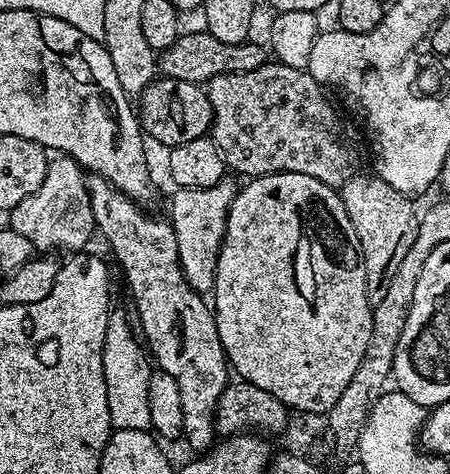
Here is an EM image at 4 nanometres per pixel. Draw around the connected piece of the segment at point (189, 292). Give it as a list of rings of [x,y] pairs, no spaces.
[[[93,174],[88,177],[87,180],[89,186],[89,201],[91,202],[91,210],[93,211],[93,222],[96,231],[99,236],[109,243],[109,248],[113,251],[113,256],[117,259],[119,267],[125,271],[125,284],[129,287],[129,292],[133,295],[133,304],[137,307],[137,320],[139,325],[140,335],[143,337],[144,343],[147,345],[147,352],[150,357],[155,361],[156,367],[160,371],[171,374],[171,378],[175,378],[175,383],[179,386],[179,402],[183,405],[183,440],[184,443],[189,443],[194,448],[194,453],[201,454],[206,450],[213,447],[215,443],[215,421],[217,418],[217,403],[219,402],[219,394],[223,394],[226,384],[230,383],[231,372],[227,367],[227,361],[225,358],[225,351],[223,350],[223,342],[219,342],[219,330],[217,329],[217,323],[213,317],[213,309],[207,303],[206,297],[200,292],[189,285],[187,278],[183,274],[181,269],[181,263],[179,262],[179,242],[175,242],[175,230],[168,219],[162,218],[161,220],[157,216],[152,216],[149,212],[144,212],[142,205],[131,199],[127,194],[123,194],[111,181],[104,180],[102,176]]]

